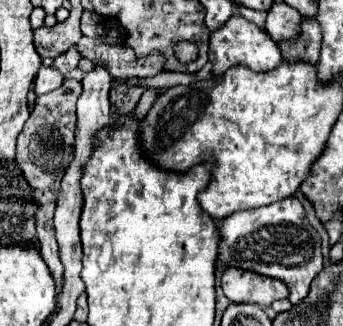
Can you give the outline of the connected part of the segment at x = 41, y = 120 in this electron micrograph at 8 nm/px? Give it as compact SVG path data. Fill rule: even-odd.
M65 80L63 86L57 90L37 98L37 104L31 112L31 118L27 120L23 132L19 134L17 140L17 164L23 170L23 176L35 190L35 200L39 204L37 208L37 236L41 244L41 258L53 272L55 284L57 284L57 296L61 294L61 284L63 284L63 268L59 260L59 250L57 250L57 240L53 232L53 212L57 206L57 192L61 186L61 176L65 174L65 168L69 160L73 158L73 132L77 124L75 116L75 102L77 96L81 94L81 86L77 80Z

